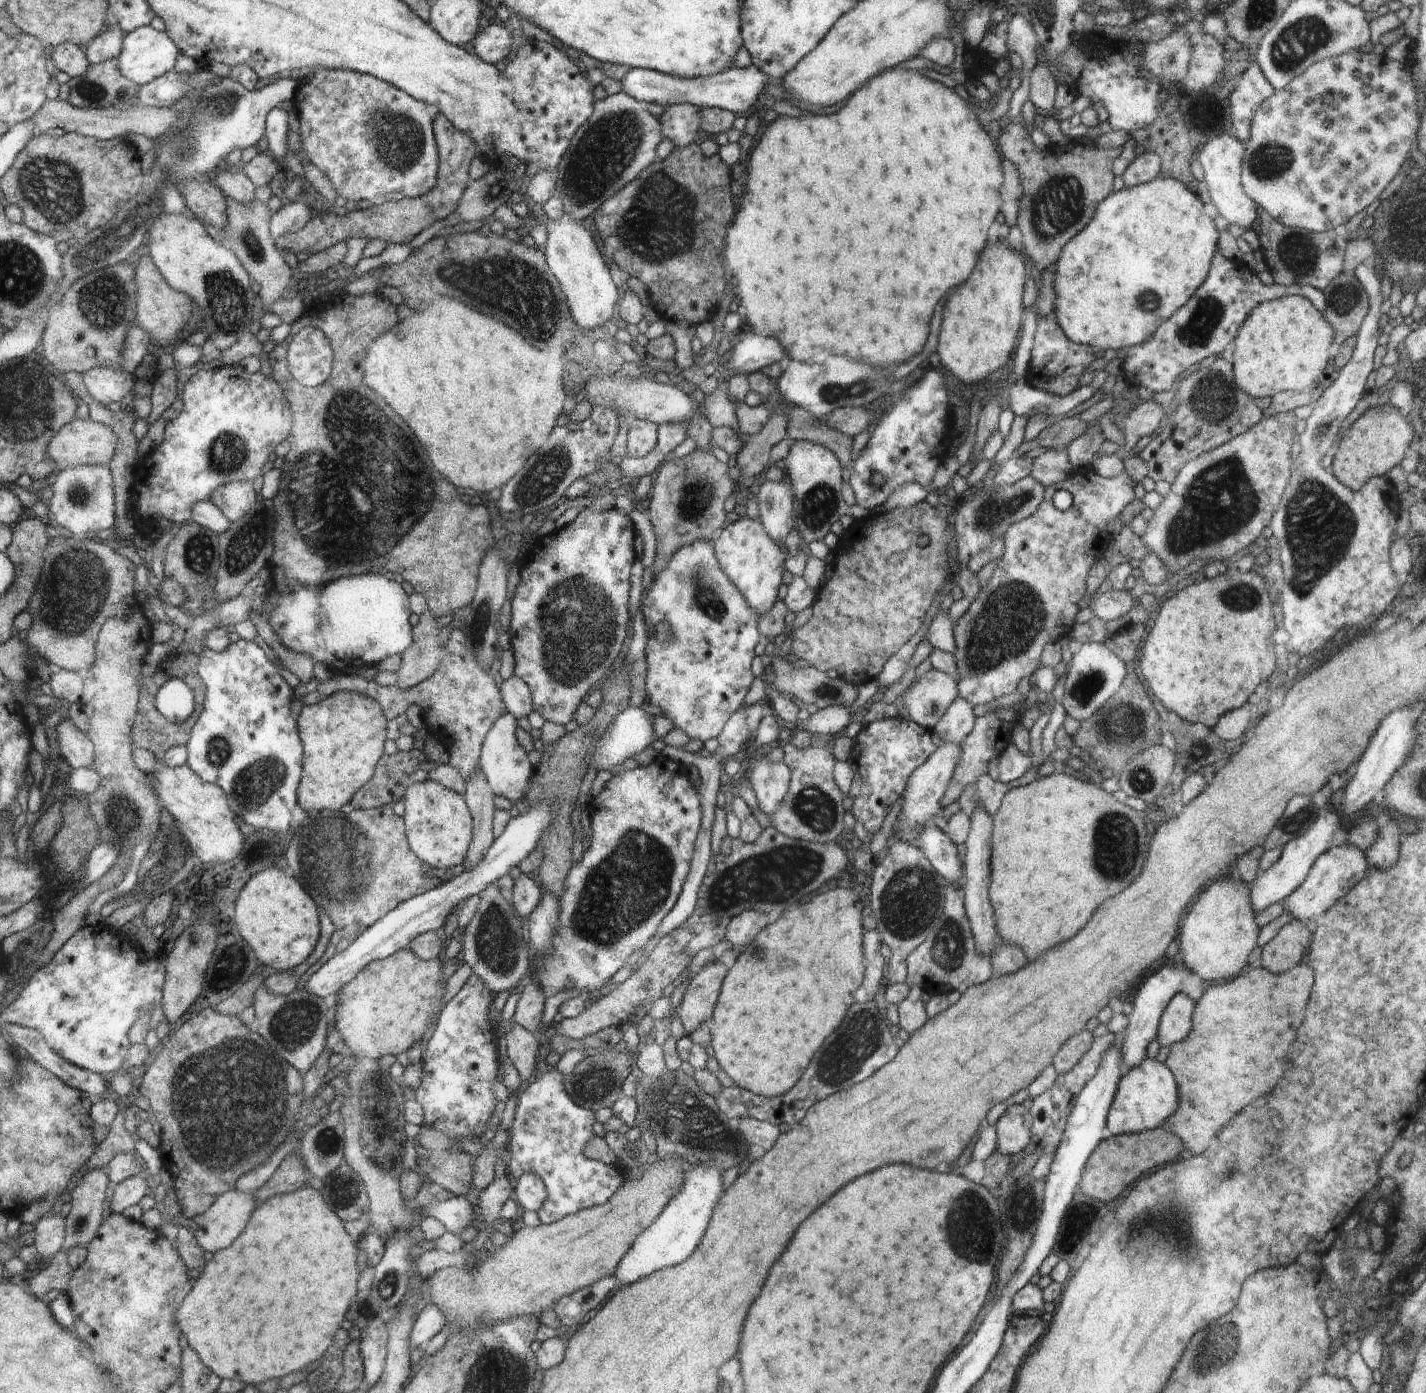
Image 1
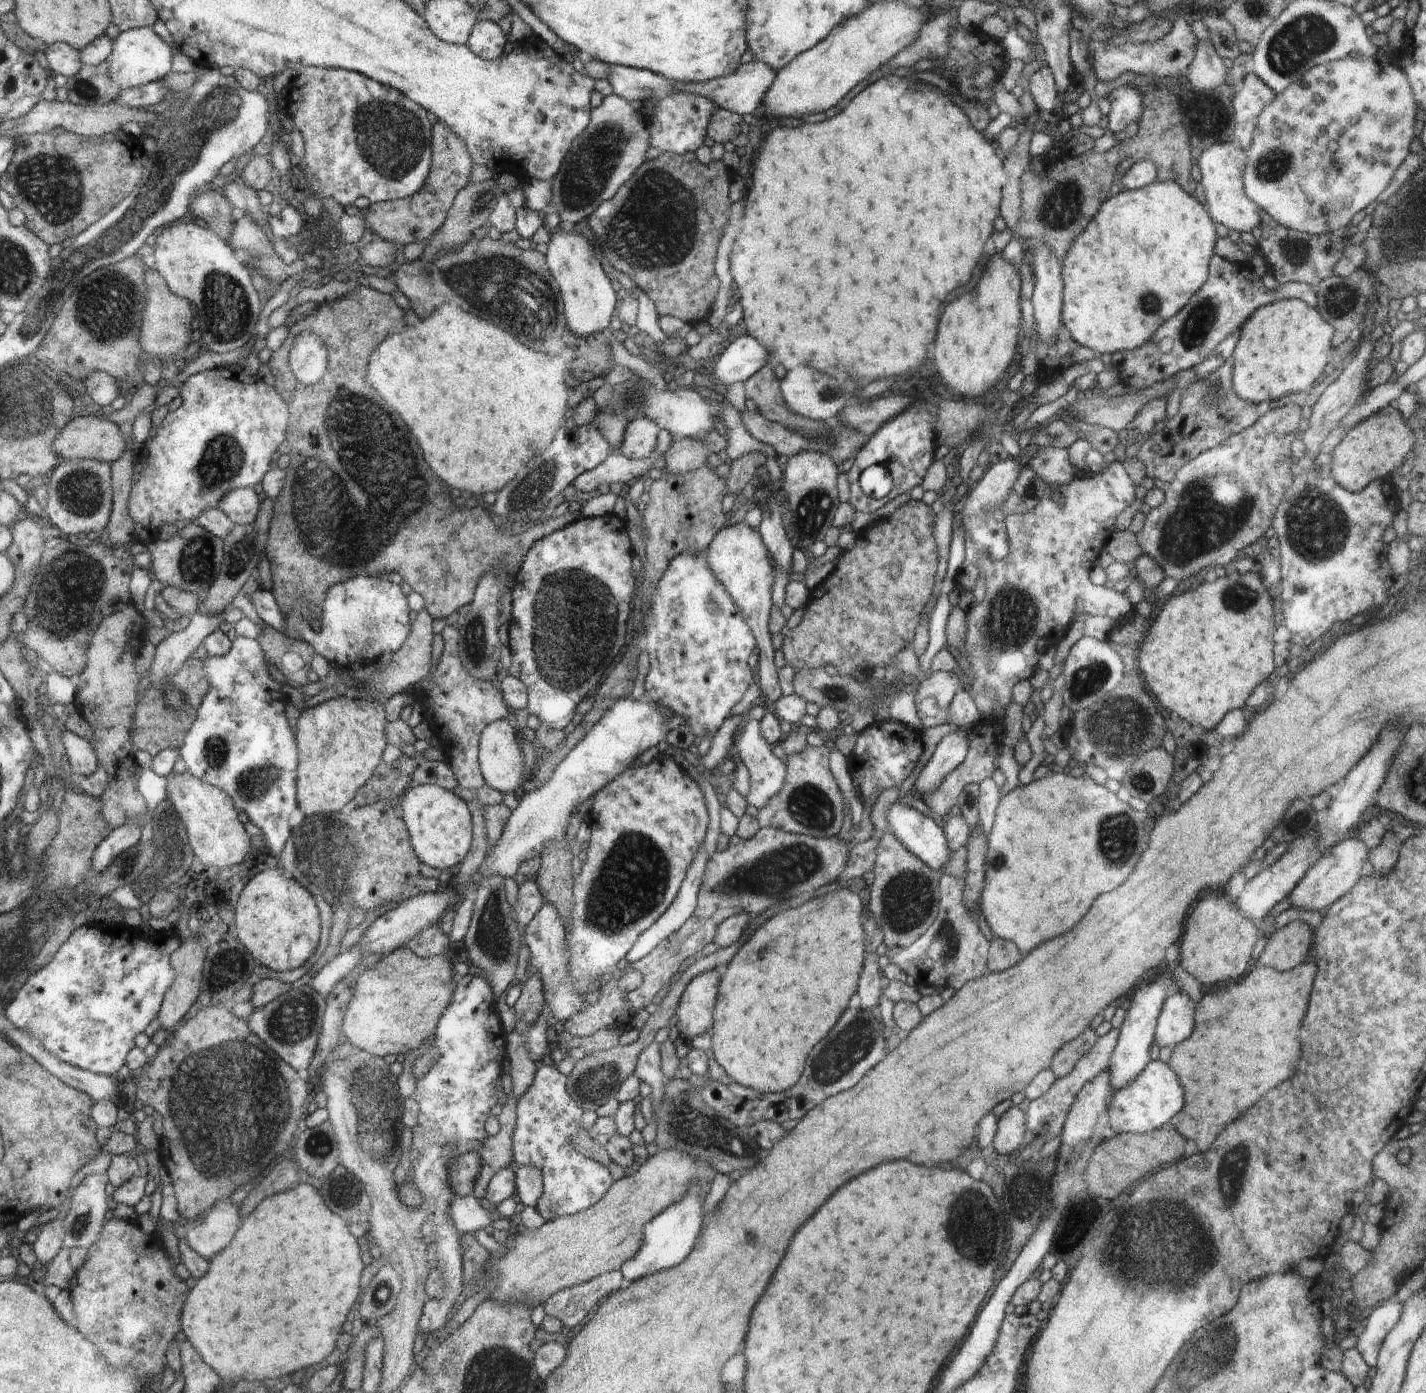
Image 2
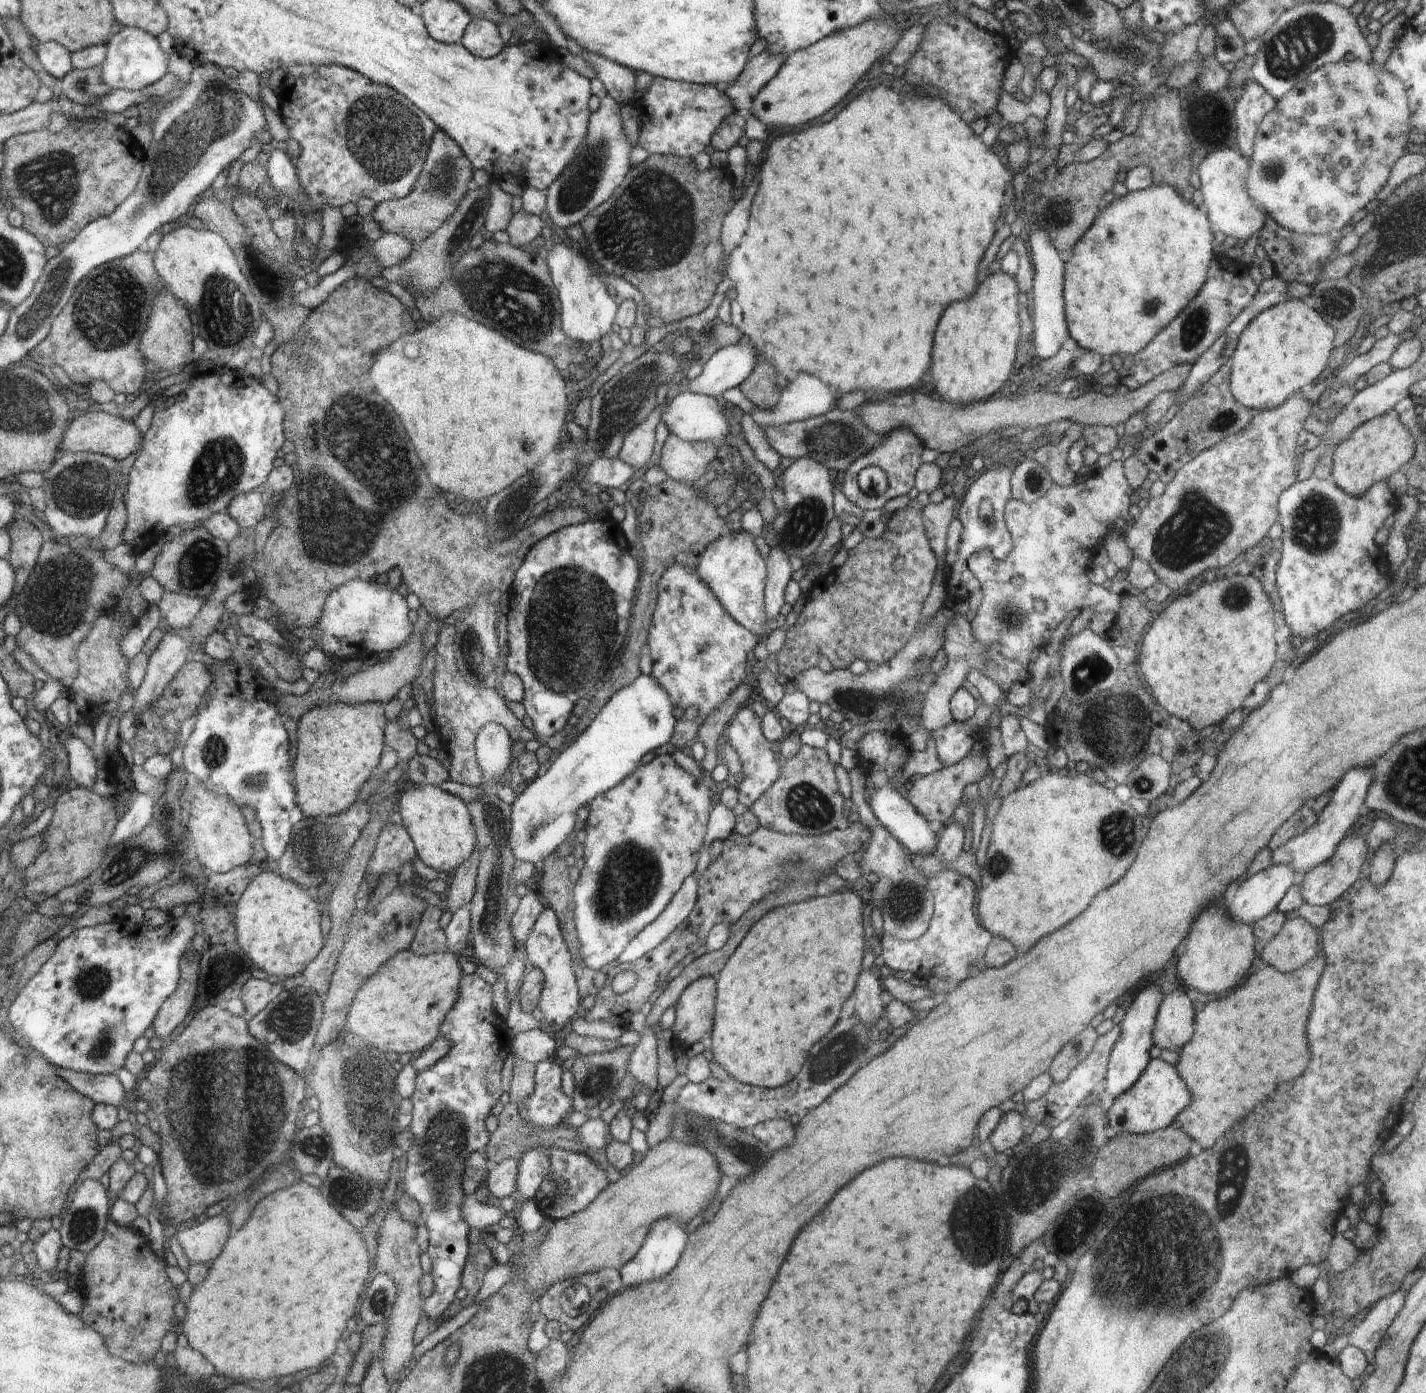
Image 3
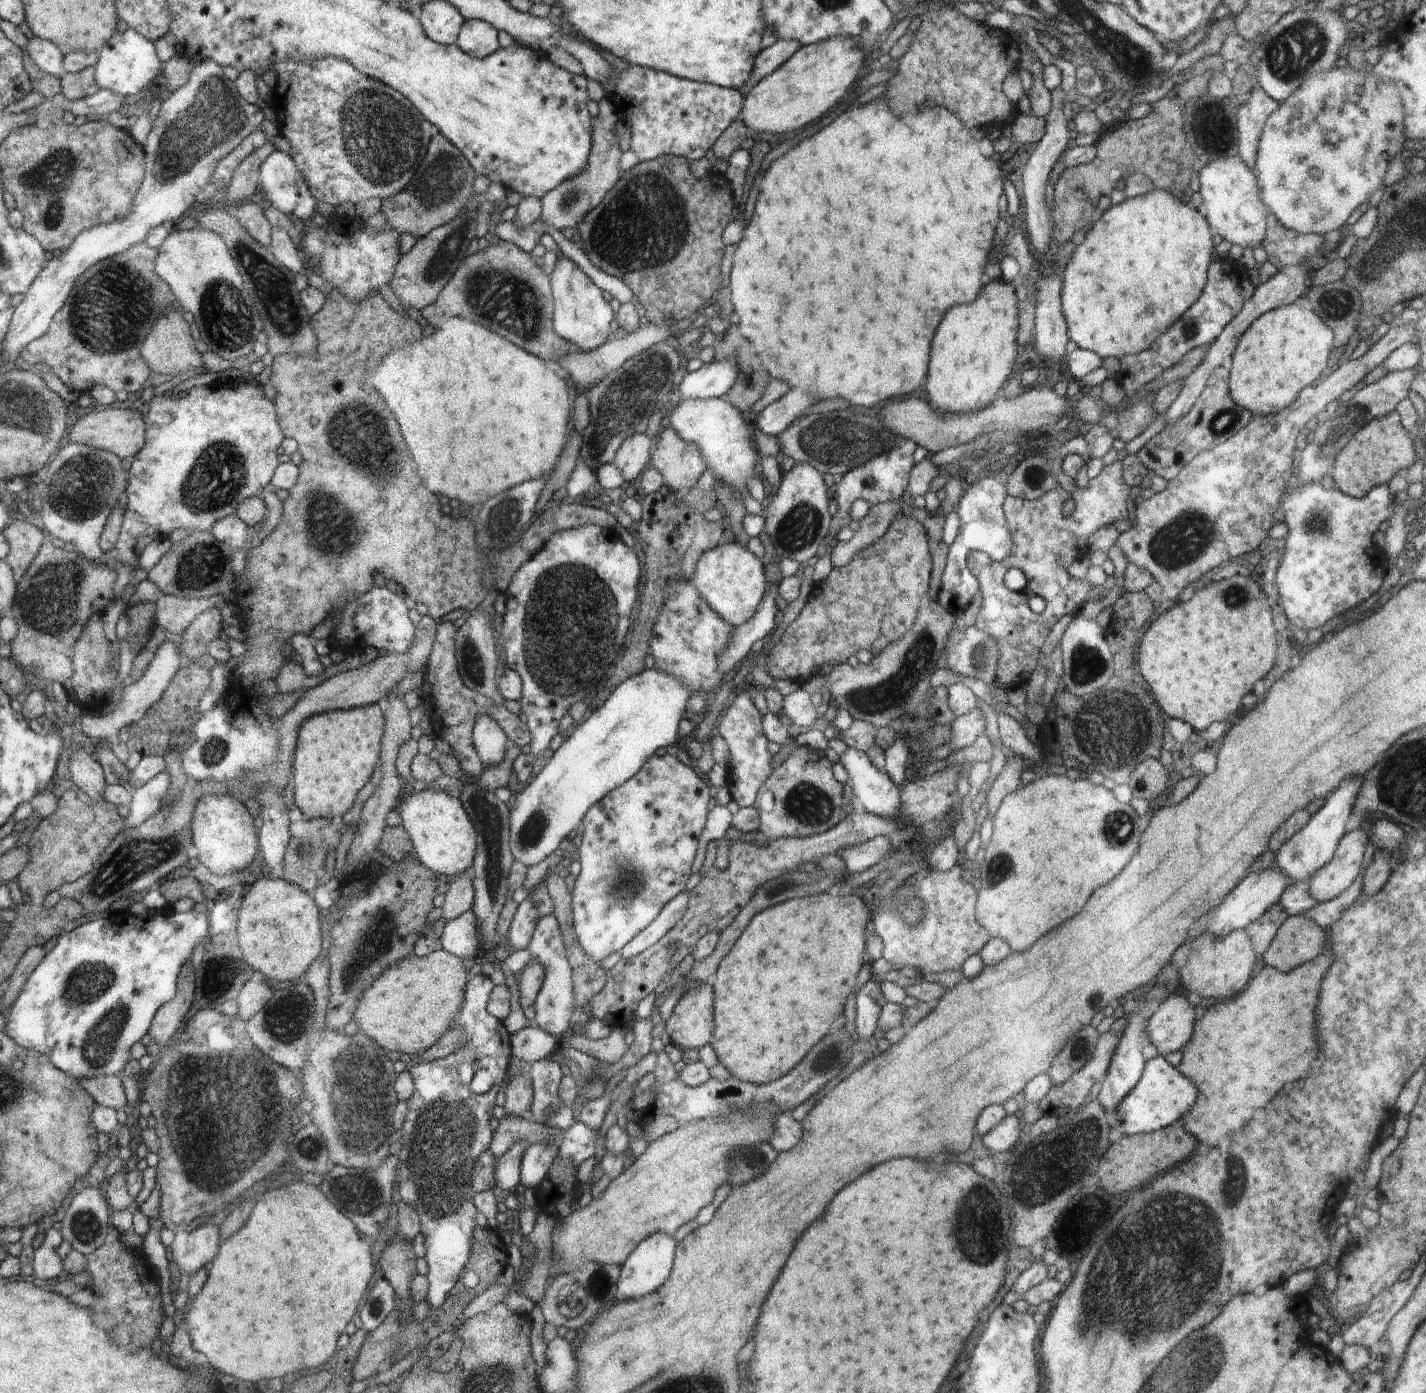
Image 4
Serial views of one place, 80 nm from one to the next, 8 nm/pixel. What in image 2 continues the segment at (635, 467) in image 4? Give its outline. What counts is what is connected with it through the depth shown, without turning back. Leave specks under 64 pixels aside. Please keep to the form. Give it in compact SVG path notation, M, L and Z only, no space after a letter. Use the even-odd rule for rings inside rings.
M646 415L632 418L625 428L621 442L622 455L629 459L644 460L648 458L657 445L661 428Z

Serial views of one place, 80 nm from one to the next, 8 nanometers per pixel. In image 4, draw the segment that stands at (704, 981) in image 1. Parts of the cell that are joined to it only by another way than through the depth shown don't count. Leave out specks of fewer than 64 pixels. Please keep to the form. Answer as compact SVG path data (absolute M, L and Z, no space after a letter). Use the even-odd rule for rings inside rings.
M710 982L700 983L681 996L664 1026L674 1046L682 1050L699 1050L712 1042L712 1002L714 992Z

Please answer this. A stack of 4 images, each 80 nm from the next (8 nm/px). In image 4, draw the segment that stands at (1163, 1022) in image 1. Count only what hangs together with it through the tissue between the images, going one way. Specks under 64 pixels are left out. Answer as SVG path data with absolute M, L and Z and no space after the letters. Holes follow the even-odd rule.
M1183 995L1166 997L1147 1021L1146 1038L1164 1056L1179 1051L1190 1040L1194 1030L1194 1008Z

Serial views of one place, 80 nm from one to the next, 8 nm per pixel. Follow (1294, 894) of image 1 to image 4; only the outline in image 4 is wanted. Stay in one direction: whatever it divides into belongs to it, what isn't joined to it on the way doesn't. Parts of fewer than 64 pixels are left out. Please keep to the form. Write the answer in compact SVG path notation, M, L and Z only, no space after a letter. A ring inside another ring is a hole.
M1361 829L1345 834L1336 847L1332 860L1313 872L1308 880L1310 896L1318 903L1335 899L1356 880L1369 836Z

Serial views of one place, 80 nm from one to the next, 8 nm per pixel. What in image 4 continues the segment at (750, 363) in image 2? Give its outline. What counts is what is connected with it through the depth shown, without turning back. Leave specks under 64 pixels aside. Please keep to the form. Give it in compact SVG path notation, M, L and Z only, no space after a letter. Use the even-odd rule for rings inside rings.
M733 356L713 359L704 363L699 370L686 372L679 384L682 399L722 398L732 388L740 369Z

